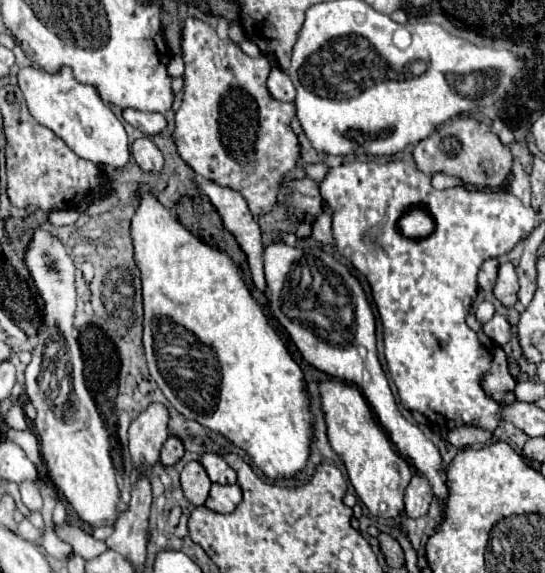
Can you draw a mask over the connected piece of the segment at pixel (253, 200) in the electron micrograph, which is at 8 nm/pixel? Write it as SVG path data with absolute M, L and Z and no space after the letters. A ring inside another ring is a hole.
M185 18L181 28L181 52L185 62L183 72L183 102L175 116L175 144L179 156L203 178L237 190L249 204L253 216L261 216L273 210L277 204L277 192L289 170L295 168L299 160L299 142L291 130L291 118L295 116L295 106L289 102L275 100L267 90L267 76L271 72L269 60L265 56L247 56L233 40L221 40L207 22L199 18Z

